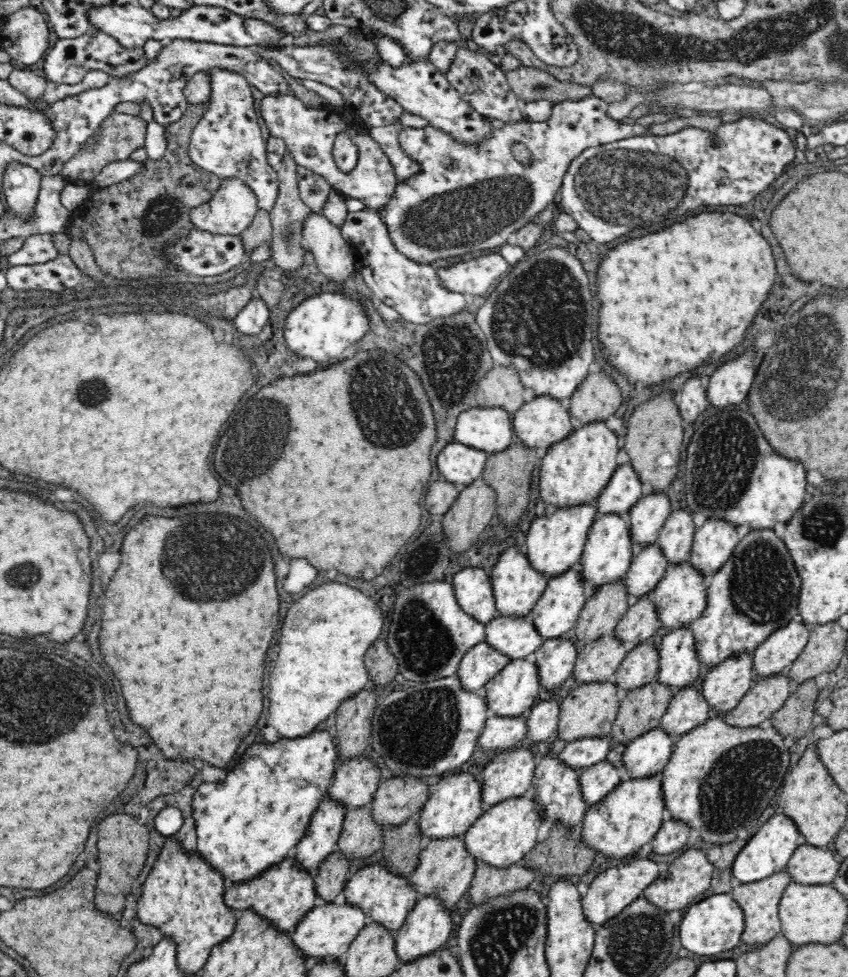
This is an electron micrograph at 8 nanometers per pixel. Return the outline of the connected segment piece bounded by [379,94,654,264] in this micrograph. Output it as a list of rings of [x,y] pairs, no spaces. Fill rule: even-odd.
[[[594,96],[577,101],[566,100],[553,106],[552,115],[544,122],[506,122],[501,129],[493,129],[488,138],[478,144],[457,142],[443,130],[430,125],[423,128],[403,127],[399,132],[402,150],[415,164],[414,175],[404,183],[398,183],[386,207],[379,211],[388,235],[406,258],[422,264],[430,264],[438,258],[462,256],[476,250],[501,247],[510,234],[518,232],[524,224],[534,220],[544,208],[552,205],[554,196],[561,190],[564,174],[574,158],[578,158],[586,148],[616,142],[630,136],[648,136],[648,128],[654,123],[640,125],[631,121],[616,121],[608,117],[605,100]],[[513,142],[524,143],[533,156],[530,166],[520,164],[513,156]]]

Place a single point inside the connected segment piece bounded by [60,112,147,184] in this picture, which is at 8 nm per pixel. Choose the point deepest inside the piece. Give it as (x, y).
(121, 134)

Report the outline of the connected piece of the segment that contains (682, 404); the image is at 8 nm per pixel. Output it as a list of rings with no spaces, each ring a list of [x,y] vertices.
[[[694,376],[684,382],[684,386],[676,392],[676,404],[682,418],[692,424],[709,405],[707,391],[700,384],[700,376]]]

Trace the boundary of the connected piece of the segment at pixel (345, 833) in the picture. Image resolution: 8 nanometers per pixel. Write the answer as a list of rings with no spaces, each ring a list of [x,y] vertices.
[[[370,806],[348,808],[337,850],[349,861],[370,858],[383,847],[383,828],[374,822]]]

